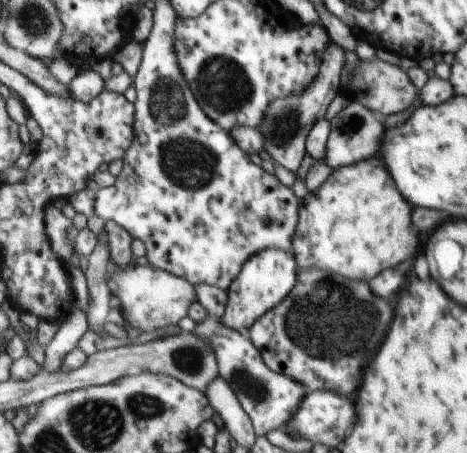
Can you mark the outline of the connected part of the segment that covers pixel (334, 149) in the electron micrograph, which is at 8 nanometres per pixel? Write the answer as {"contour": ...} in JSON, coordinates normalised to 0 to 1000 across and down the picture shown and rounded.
{"contour":[[[747,225],[743,238],[713,265],[711,294],[702,313],[700,349],[692,360],[711,369],[717,380],[777,351],[803,347],[814,336],[824,278],[805,263],[803,249],[775,225]]]}

